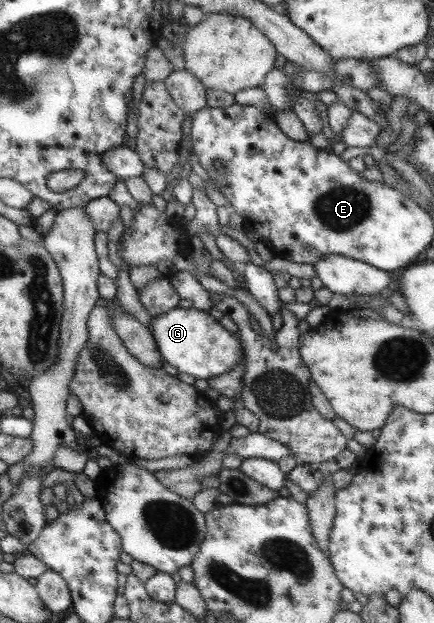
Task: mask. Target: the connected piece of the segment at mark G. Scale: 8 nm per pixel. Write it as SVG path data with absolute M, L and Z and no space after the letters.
M176 306L162 315L152 316L148 331L164 361L178 372L188 373L195 379L206 380L226 373L244 355L240 340L220 326L215 313L198 311L192 307L184 309Z

